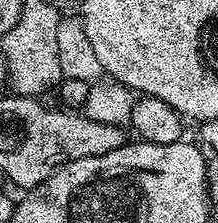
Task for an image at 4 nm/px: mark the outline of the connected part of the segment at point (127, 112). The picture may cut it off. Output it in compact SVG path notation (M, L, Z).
M73 16L73 18L61 17L58 24L57 43L58 64L60 65L61 75L64 78L77 78L92 83L90 96L86 100L82 113L98 124L110 124L121 128L127 127L131 120L131 110L134 103L133 91L122 85L121 82L102 76L98 56L94 53L94 48L91 46L88 37L86 37L84 19L79 16Z

